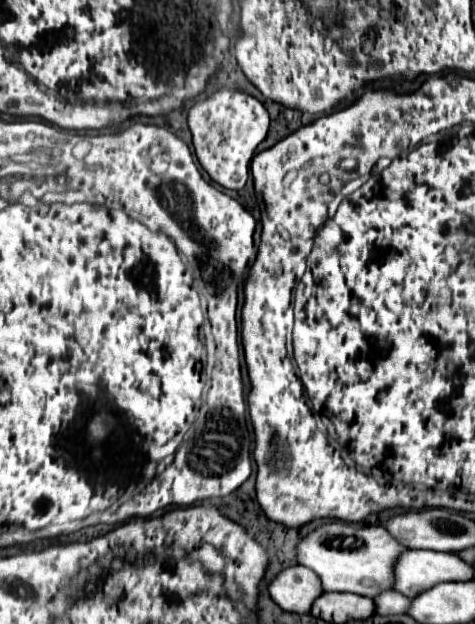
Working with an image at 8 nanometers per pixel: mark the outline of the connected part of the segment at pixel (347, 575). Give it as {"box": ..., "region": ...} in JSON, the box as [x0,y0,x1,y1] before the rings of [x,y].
{"box":[298,522,408,598],"region":[[[332,522],[316,528],[298,546],[298,560],[302,566],[314,570],[326,592],[352,592],[376,598],[394,588],[396,560],[408,548],[400,544],[382,526],[356,526],[346,522]]]}

